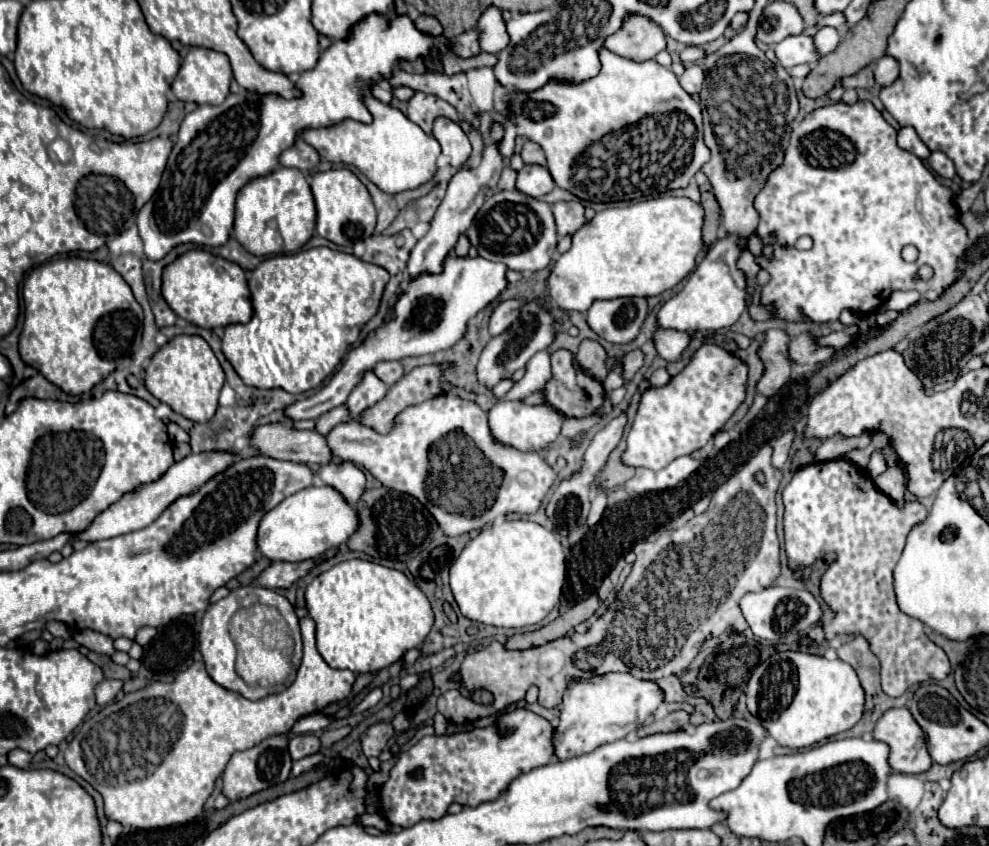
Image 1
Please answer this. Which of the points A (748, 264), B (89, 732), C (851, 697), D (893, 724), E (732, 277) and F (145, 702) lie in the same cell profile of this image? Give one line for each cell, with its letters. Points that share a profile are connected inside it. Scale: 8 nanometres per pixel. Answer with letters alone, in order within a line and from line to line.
A
B F
C
D
E

